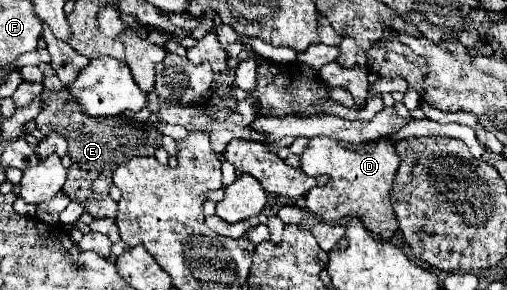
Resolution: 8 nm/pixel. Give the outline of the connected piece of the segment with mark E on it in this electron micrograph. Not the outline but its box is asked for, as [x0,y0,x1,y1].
[36,91,162,219]

